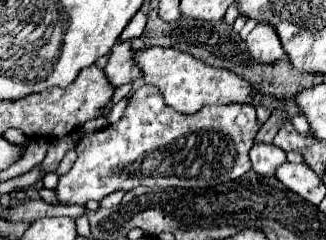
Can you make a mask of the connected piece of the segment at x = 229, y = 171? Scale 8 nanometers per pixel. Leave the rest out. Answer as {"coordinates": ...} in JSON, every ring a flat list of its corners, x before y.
{"coordinates":[[142,86,142,88,138,88,136,92,132,92,132,94,128,96,128,106,126,106,126,110,124,110,124,116,122,116,116,124,110,124,108,128,104,128,104,130,100,130,100,132,84,134,84,136,82,136,82,140,80,140,78,146,76,146,78,158,76,158,74,166,70,168,70,172,64,174,64,176,60,176,60,182,58,182,58,186,56,186,56,194,58,194,58,198,60,198,62,202,84,206,88,200,102,200,102,198,106,198,110,192,116,192,116,190,128,192,128,190,132,190,132,188,136,188,136,186,208,188,208,186,218,186,218,184,224,184,224,182,232,182,232,180,236,180,236,178,240,178,242,174,248,172,248,150,252,148,252,138,254,138,254,134,256,134,256,130,258,130,258,126,254,126,252,120,248,120,248,110,254,110,254,106,252,106,252,104,236,104,236,102,230,102,230,104,220,104,220,106,206,106,206,108,202,108,200,112,186,116,186,114,180,114,180,112,172,110,170,106,166,106,164,100,162,100,162,96,160,96,160,92,158,92,158,88,154,88,154,86]]}

